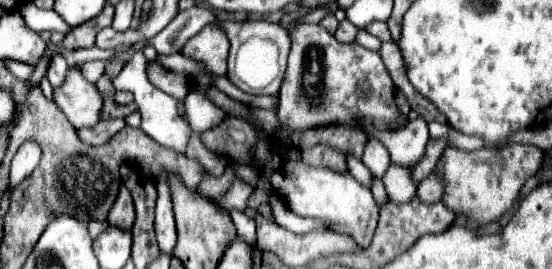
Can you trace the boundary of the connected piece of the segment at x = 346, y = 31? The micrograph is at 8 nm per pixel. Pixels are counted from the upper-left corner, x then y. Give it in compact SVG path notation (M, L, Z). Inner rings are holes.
M342 20L342 22L338 24L336 38L338 38L340 42L354 42L354 38L356 38L356 32L358 32L358 28L356 28L356 26L352 26L352 22L348 22L348 20Z

